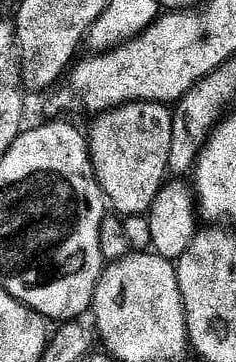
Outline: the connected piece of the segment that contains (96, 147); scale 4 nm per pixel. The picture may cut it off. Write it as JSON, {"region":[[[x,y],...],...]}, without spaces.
{"region":[[[126,104],[95,120],[98,121],[91,126],[90,132],[88,128],[90,161],[109,207],[122,218],[146,216],[167,183],[166,176],[170,172],[171,109],[165,104]]]}

